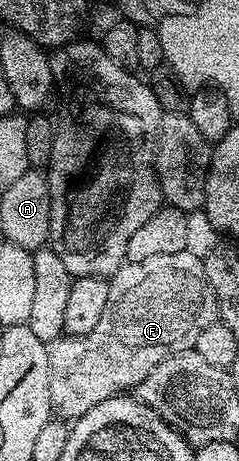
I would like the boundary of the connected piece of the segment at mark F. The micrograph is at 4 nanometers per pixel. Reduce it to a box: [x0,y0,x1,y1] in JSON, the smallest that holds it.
[48,250,220,420]

